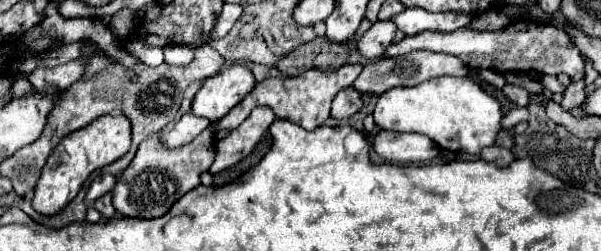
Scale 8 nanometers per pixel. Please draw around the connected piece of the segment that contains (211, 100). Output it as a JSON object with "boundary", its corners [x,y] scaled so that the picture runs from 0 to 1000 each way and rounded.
{"boundary":[[[389,255],[343,311],[339,343],[323,382],[319,454],[359,486],[373,470],[396,406],[403,406],[419,367],[423,335],[423,295],[409,263]]]}

